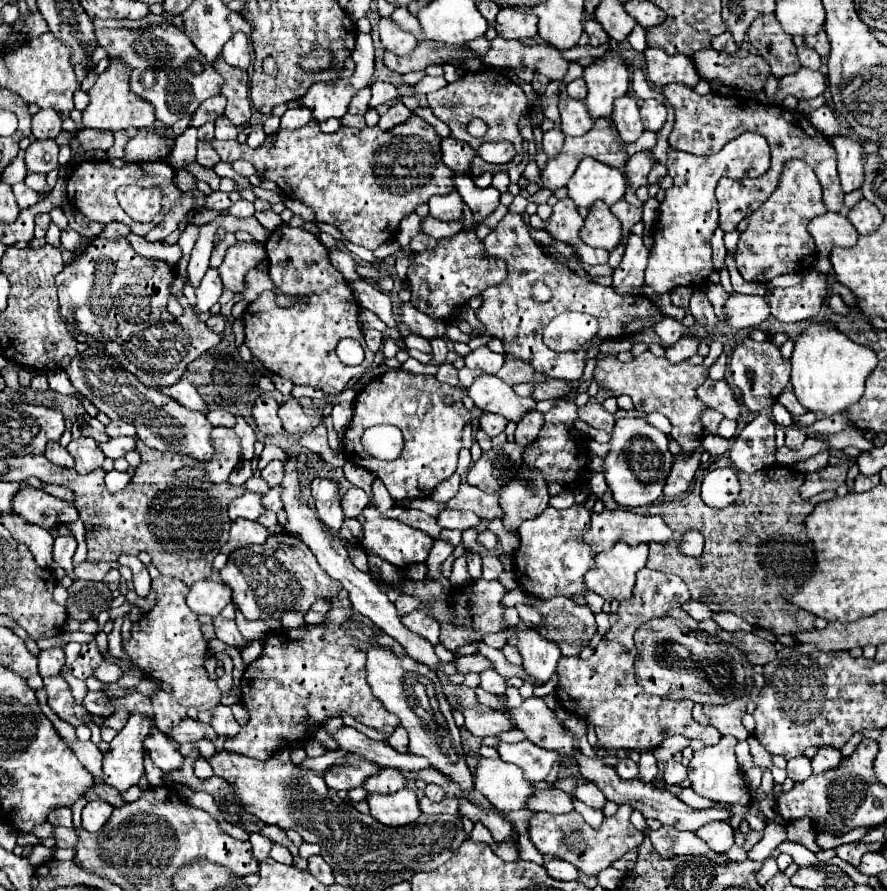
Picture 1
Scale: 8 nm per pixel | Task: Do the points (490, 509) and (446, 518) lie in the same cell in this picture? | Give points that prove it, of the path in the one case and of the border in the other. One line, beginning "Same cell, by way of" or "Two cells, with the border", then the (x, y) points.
Two cells, with the border (446, 509), (472, 511), (474, 514), (477, 514), (482, 520)

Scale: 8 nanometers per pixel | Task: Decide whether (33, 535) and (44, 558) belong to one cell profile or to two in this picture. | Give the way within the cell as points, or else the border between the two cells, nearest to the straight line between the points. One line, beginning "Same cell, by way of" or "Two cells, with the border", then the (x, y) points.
Same cell, by way of (41, 546)

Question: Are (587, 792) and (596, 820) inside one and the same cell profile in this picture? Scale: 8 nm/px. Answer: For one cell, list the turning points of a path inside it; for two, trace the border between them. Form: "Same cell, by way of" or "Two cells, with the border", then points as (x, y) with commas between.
Two cells, with the border (575, 799), (581, 800), (582, 802), (584, 802), (584, 804), (586, 804), (586, 806), (591, 806), (596, 810), (602, 810)

